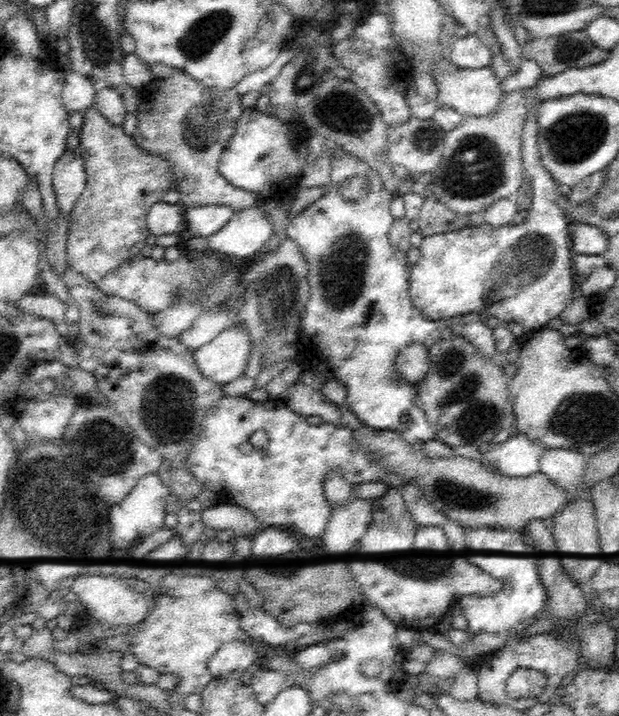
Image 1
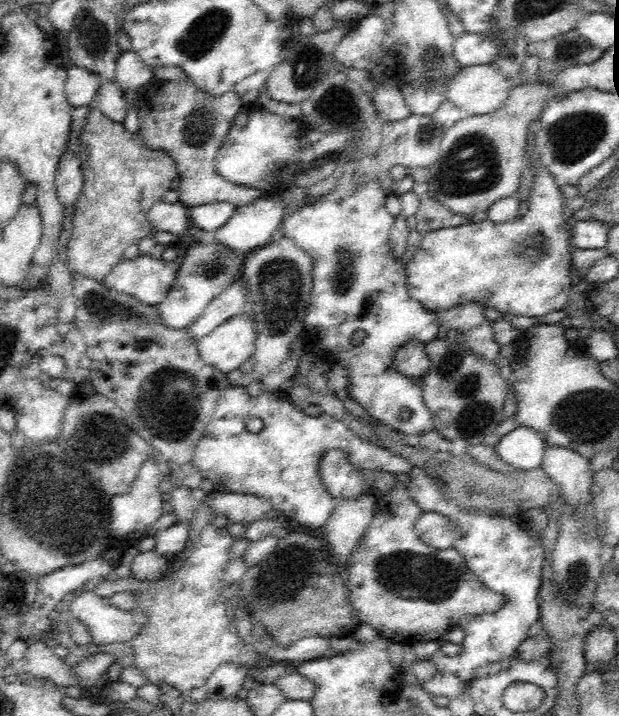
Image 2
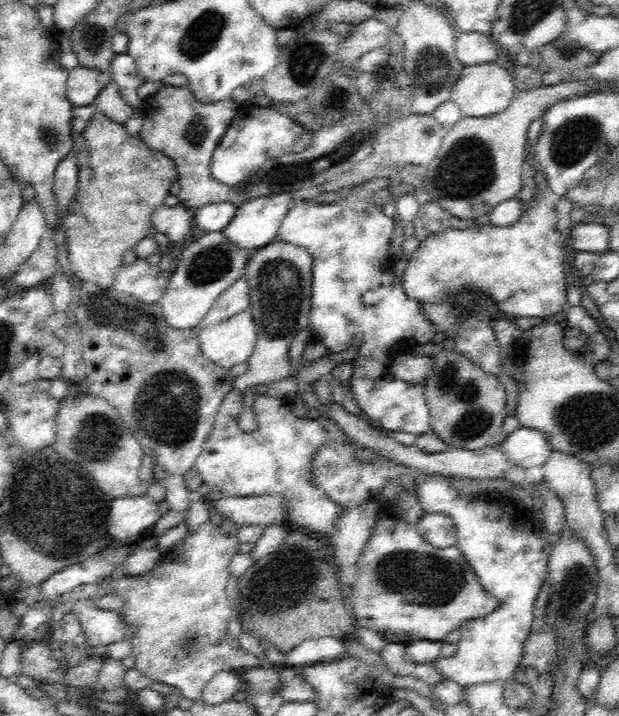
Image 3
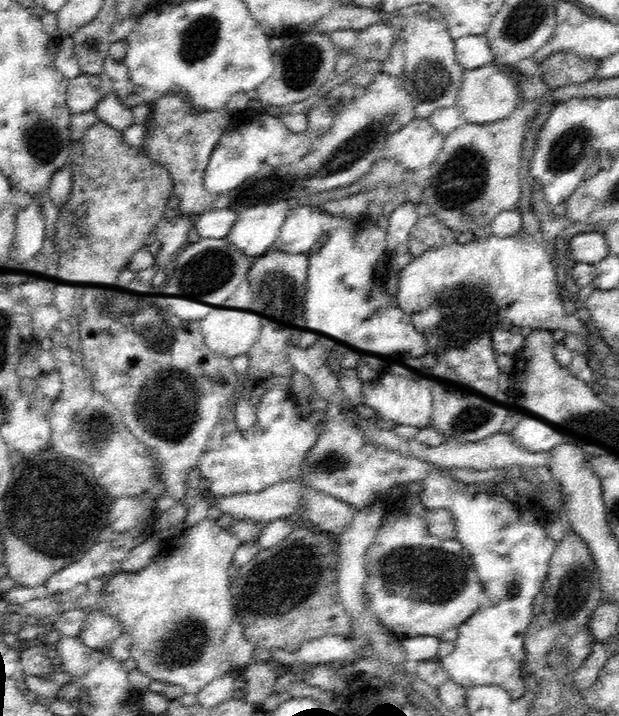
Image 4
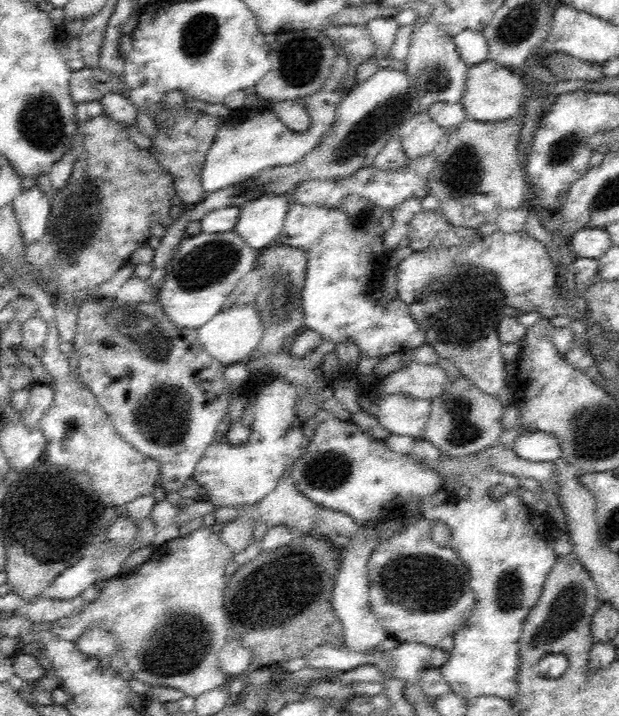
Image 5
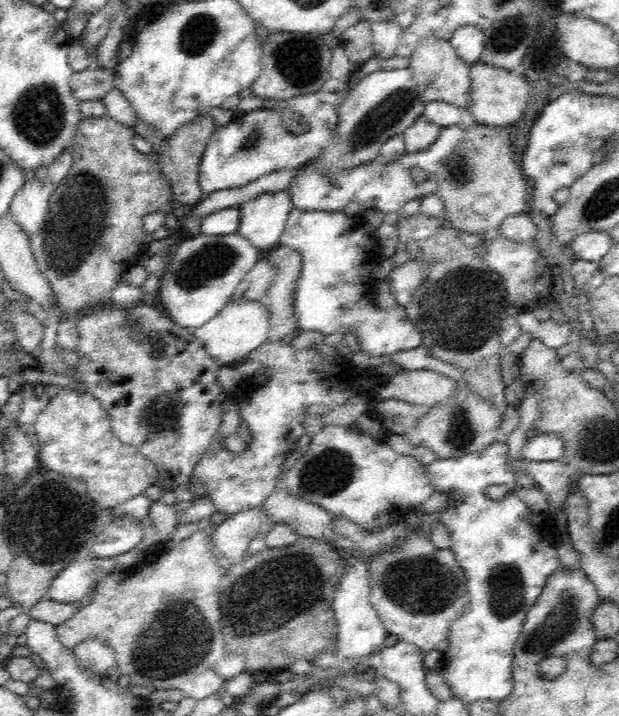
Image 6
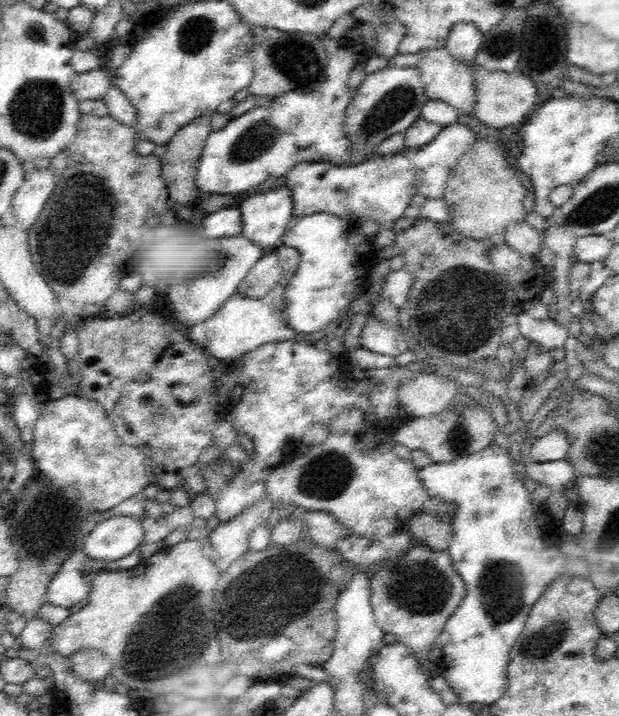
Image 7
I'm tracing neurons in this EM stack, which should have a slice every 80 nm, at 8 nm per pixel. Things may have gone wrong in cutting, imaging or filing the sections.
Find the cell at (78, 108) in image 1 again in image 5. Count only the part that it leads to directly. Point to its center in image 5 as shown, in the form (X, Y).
(90, 85)

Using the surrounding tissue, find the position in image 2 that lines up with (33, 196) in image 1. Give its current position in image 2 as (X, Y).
(33, 192)

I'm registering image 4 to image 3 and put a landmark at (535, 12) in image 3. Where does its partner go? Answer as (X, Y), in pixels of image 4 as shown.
(534, 14)

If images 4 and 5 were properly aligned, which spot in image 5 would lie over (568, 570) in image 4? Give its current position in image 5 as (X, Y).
(566, 578)

